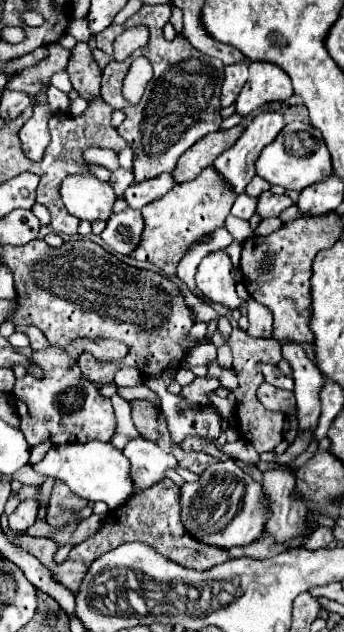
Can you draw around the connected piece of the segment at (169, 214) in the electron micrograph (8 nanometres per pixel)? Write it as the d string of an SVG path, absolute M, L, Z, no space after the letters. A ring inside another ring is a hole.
M212 166L206 168L196 180L176 184L166 196L142 208L144 236L140 236L140 244L132 250L132 258L150 262L158 266L164 274L174 276L178 262L184 256L184 250L204 234L224 226L224 220L230 214L234 200L236 196L232 188L224 184L220 174Z

